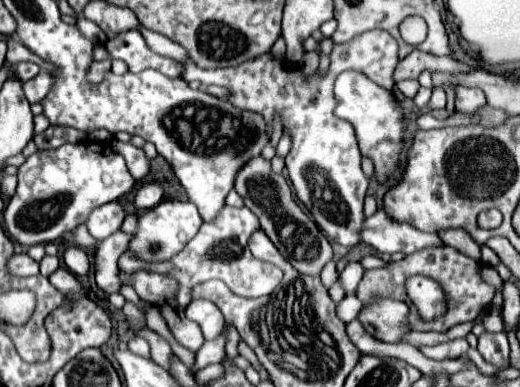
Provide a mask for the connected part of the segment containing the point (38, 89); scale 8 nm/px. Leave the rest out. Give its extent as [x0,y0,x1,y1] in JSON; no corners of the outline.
[23,72,53,104]

